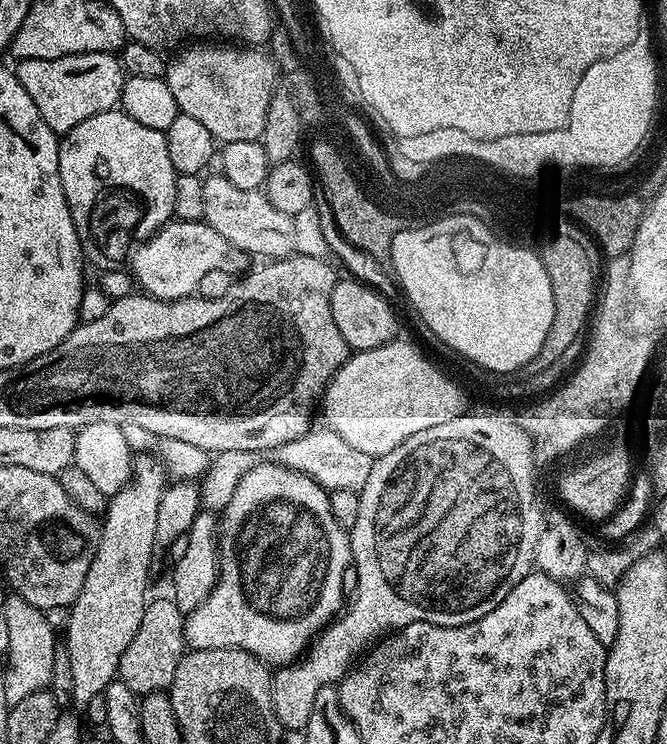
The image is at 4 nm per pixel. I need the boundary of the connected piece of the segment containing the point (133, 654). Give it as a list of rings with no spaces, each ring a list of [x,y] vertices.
[[[165,598],[145,603],[142,614],[142,626],[138,626],[138,634],[134,634],[134,642],[126,646],[126,654],[120,659],[118,679],[126,682],[130,690],[143,698],[151,692],[167,693],[174,682],[175,671],[184,657],[186,641],[184,638],[185,613],[180,611],[175,600]]]

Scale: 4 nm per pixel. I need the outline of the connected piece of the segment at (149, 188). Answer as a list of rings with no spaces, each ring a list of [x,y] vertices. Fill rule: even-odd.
[[[119,110],[111,112],[99,112],[94,118],[86,118],[86,122],[78,122],[70,131],[63,133],[60,140],[60,153],[58,154],[58,170],[62,178],[62,190],[66,194],[66,206],[70,206],[70,218],[74,218],[74,230],[80,239],[80,250],[85,261],[88,260],[99,270],[116,270],[120,264],[131,257],[134,249],[143,244],[155,234],[158,229],[164,227],[174,216],[174,190],[176,189],[177,170],[174,162],[170,162],[170,150],[166,146],[166,135],[158,130],[150,130],[150,126],[142,126],[142,122],[134,122],[130,114]]]

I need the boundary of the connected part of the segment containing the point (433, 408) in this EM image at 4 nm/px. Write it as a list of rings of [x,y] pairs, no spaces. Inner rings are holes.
[[[393,338],[388,344],[349,355],[318,404],[319,415],[324,415],[323,427],[373,458],[390,454],[406,438],[414,438],[414,434],[430,430],[430,426],[450,422],[450,418],[465,411],[465,389],[443,376],[414,345],[400,339]]]

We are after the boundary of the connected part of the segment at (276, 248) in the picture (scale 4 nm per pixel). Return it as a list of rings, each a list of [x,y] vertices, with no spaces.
[[[223,176],[203,177],[202,198],[206,201],[204,220],[226,242],[238,246],[238,250],[248,253],[249,257],[283,258],[293,255],[294,226],[293,217],[282,214],[282,210],[274,210],[274,206],[263,191],[238,190]]]

